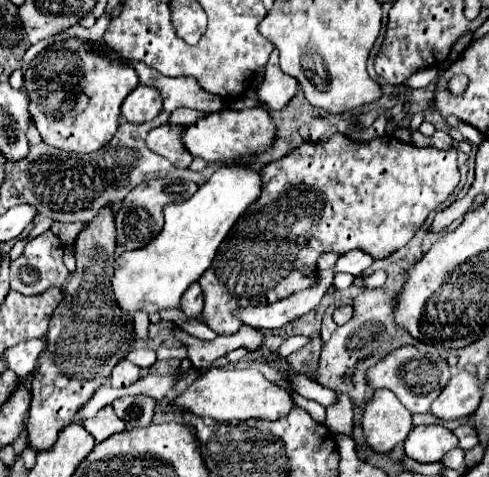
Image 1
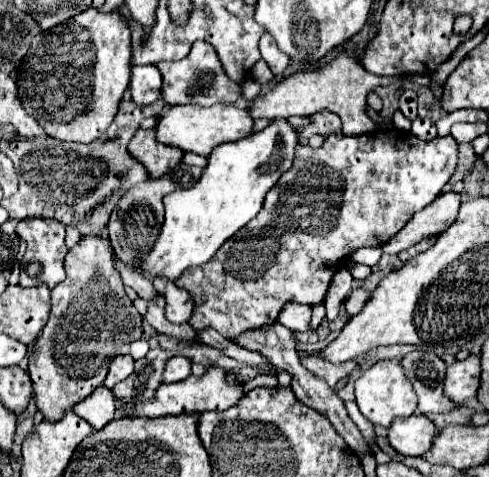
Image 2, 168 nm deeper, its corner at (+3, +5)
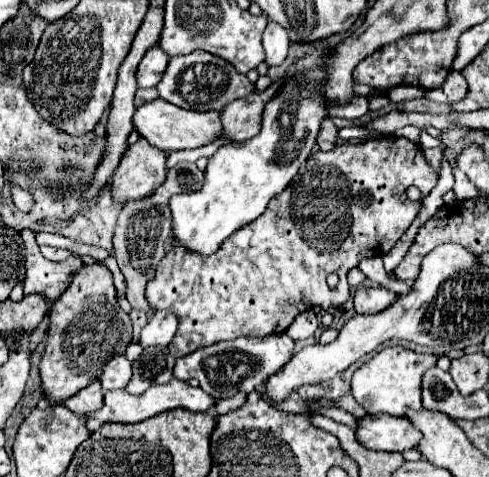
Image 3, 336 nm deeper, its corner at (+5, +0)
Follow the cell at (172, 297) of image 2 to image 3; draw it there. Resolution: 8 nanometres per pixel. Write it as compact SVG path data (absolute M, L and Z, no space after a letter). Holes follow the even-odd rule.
M155 311L155 315L149 319L149 323L141 331L141 345L167 345L175 337L179 321L171 311Z

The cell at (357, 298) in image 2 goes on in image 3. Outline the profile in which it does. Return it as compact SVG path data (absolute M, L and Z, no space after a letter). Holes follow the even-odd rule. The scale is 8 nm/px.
M359 287L353 295L355 301L355 313L363 313L363 315L373 315L377 311L383 311L385 307L389 307L393 301L397 299L395 293L383 289L383 287Z

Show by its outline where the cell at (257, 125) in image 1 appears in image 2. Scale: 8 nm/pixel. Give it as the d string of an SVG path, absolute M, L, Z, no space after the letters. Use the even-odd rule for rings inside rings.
M213 104L213 106L171 106L171 110L165 116L159 116L155 126L157 142L181 148L183 152L195 152L201 156L209 156L211 150L223 142L233 142L239 138L249 136L253 128L253 120L249 118L249 112L243 108L237 108L233 104Z

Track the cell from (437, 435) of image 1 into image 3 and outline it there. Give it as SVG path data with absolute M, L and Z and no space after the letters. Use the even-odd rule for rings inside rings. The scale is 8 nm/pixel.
M367 415L365 419L359 419L357 439L367 449L403 453L415 449L421 435L419 429L405 417Z

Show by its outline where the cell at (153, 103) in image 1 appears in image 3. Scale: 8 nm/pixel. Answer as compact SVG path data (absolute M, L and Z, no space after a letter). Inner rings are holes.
M151 47L143 61L139 63L139 69L137 69L137 85L141 89L149 89L149 87L157 87L157 83L161 81L163 73L165 73L165 67L169 63L169 57L163 55L163 51L159 47Z

